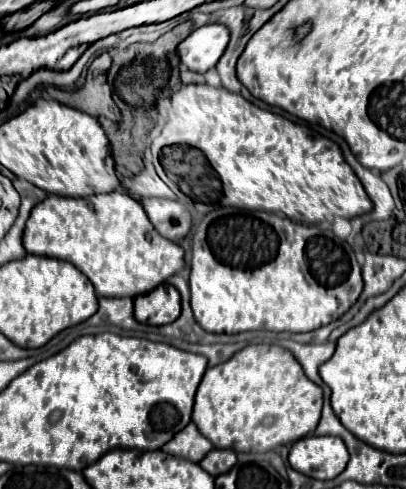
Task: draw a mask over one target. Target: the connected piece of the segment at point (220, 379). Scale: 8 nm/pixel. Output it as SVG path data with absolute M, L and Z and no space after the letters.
M247 345L229 361L209 367L195 395L193 423L215 449L265 453L307 437L319 423L323 391L303 375L295 357L279 345Z

